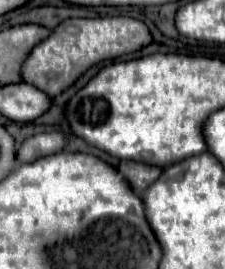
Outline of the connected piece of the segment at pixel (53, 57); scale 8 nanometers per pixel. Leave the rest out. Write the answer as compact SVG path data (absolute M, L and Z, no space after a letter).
M129 16L95 18L95 20L69 18L69 20L63 20L55 30L51 30L49 38L39 42L31 50L31 56L25 58L21 66L21 76L23 76L23 82L33 84L35 88L43 90L49 96L57 96L93 64L137 52L149 42L151 42L151 34L147 26Z

